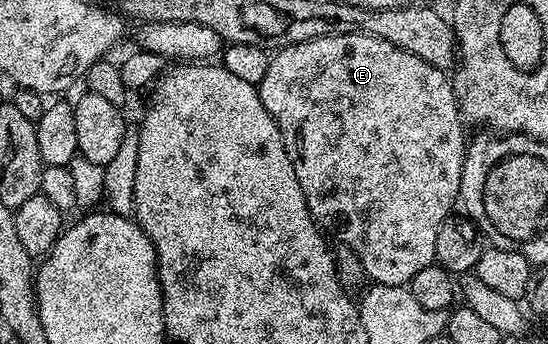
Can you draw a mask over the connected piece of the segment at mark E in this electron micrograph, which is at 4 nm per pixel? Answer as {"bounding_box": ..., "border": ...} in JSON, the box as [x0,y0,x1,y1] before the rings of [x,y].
{"bounding_box":[257,32,469,288],"border":[[[350,32],[340,36],[318,36],[278,49],[271,56],[269,70],[265,70],[265,78],[261,78],[257,87],[261,102],[265,102],[265,110],[269,110],[281,130],[289,162],[293,162],[293,170],[297,170],[297,182],[301,182],[301,190],[305,194],[311,217],[320,229],[328,233],[336,232],[339,235],[338,243],[347,244],[349,250],[353,250],[353,254],[361,258],[361,266],[365,266],[368,277],[374,283],[402,288],[410,285],[413,274],[418,274],[425,270],[425,266],[435,263],[437,230],[441,230],[441,222],[445,222],[445,218],[452,215],[454,208],[451,207],[454,204],[456,207],[459,200],[463,159],[469,147],[469,140],[463,137],[465,121],[459,115],[459,101],[455,98],[455,90],[444,69],[434,68],[429,62],[393,46],[393,42],[385,42],[364,32]]]}

